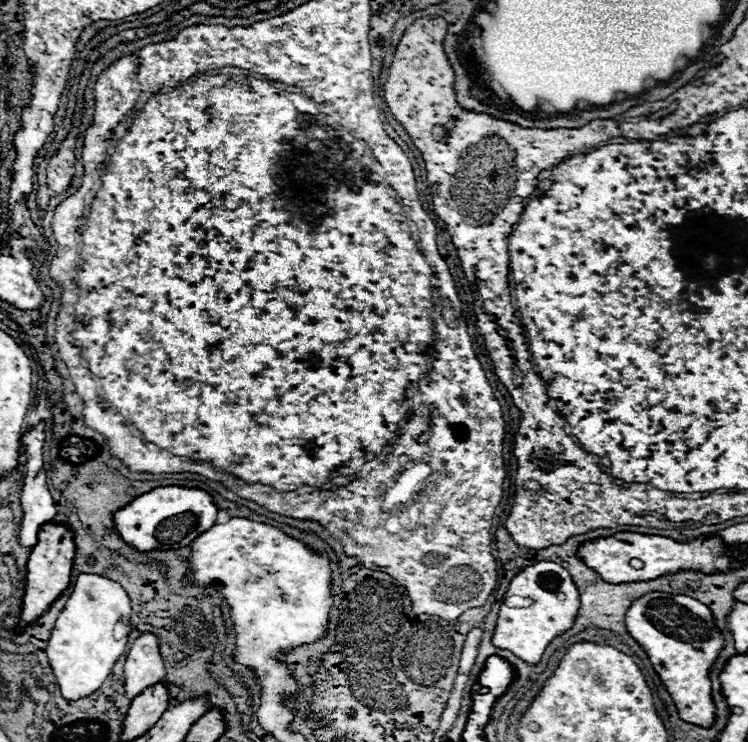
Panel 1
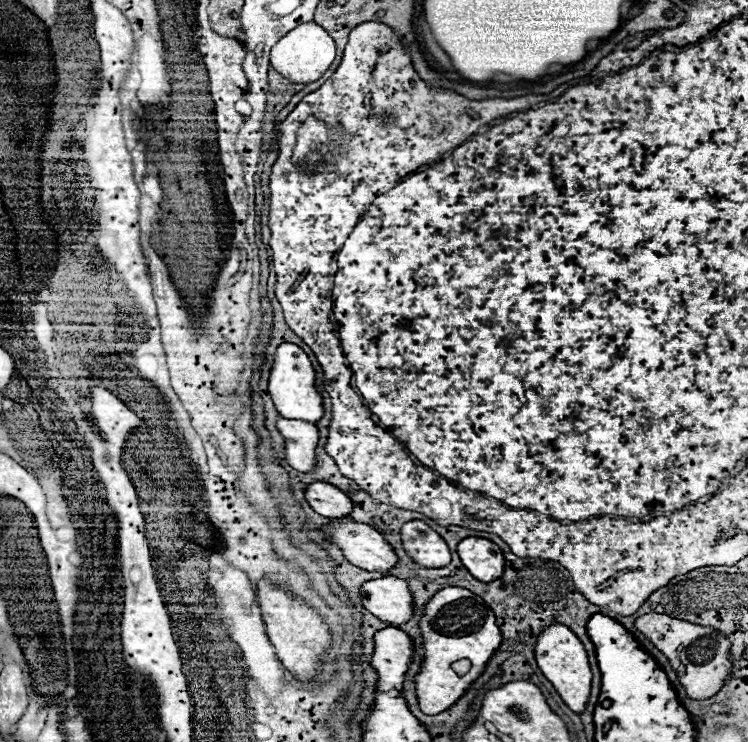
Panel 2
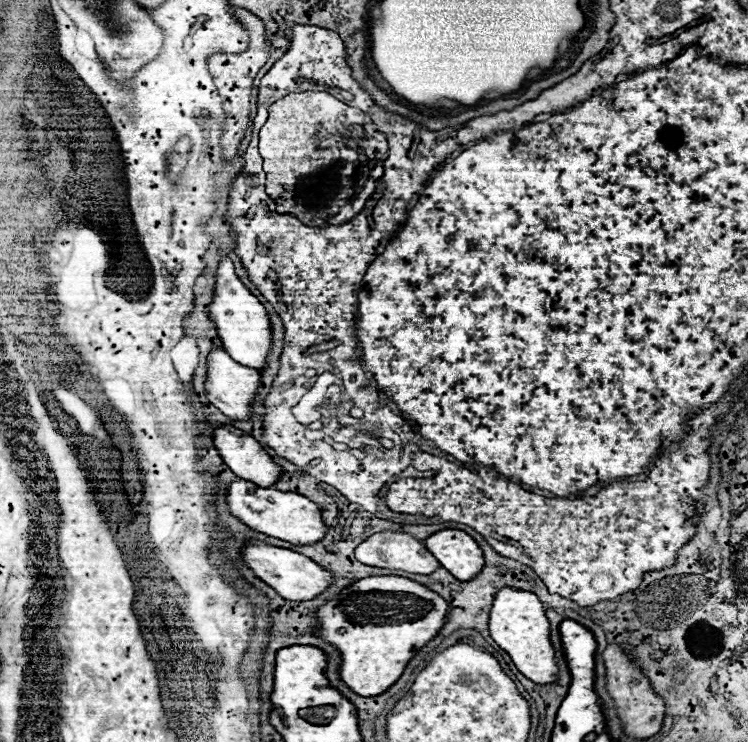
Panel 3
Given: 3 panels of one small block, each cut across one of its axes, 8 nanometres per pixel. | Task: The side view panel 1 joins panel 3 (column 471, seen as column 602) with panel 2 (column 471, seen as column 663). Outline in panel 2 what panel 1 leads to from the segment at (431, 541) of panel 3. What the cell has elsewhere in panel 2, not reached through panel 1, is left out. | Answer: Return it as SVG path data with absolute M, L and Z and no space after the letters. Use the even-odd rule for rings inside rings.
M468 536L460 540L456 552L466 566L466 570L480 582L494 582L502 576L504 570L504 556L502 550L484 538Z

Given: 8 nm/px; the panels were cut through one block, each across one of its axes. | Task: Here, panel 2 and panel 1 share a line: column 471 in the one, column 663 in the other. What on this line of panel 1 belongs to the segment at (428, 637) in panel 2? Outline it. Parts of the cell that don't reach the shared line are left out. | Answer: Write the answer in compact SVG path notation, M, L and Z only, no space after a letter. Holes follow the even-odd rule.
M650 592L632 602L624 620L628 634L642 646L654 664L656 674L676 704L678 716L684 722L710 726L716 708L710 698L712 688L708 670L724 646L724 638L714 624L710 608L682 594ZM660 662L664 662L664 666L660 666Z

